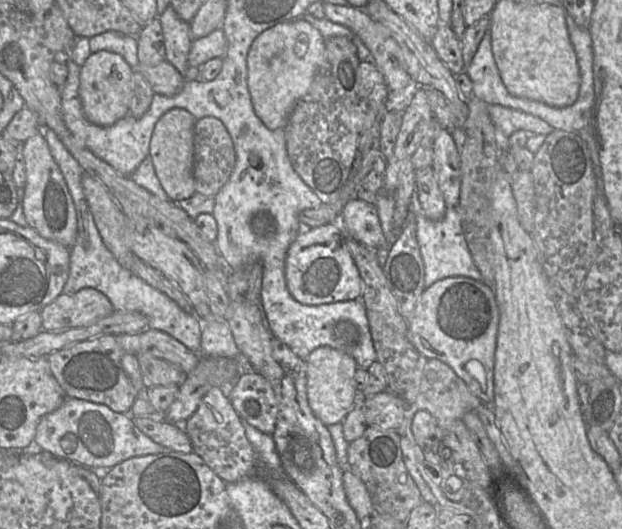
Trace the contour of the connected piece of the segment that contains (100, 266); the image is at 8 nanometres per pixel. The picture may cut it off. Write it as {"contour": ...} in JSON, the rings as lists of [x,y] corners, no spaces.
{"contour":[[[42,127],[40,133],[45,138],[50,153],[65,179],[77,216],[77,235],[70,249],[69,275],[63,286],[62,293],[73,294],[85,287],[94,288],[102,292],[110,300],[114,311],[139,312],[148,318],[148,328],[167,333],[192,352],[200,354],[202,321],[183,311],[175,301],[147,284],[117,261],[105,246],[95,225],[82,187],[83,170],[79,163],[53,130]]]}

